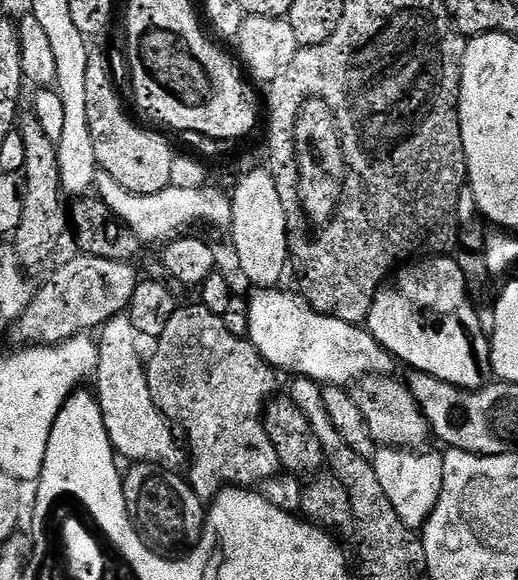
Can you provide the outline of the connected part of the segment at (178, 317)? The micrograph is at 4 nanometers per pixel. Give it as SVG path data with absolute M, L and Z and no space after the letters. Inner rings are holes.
M201 304L194 305L180 305L173 312L173 316L169 316L169 324L165 324L165 332L161 332L161 336L154 339L153 346L155 346L155 351L152 352L151 358L149 354L146 359L145 369L147 371L147 383L149 384L149 396L153 396L153 404L167 417L168 422L178 427L181 434L181 429L183 429L183 434L187 437L187 446L191 449L191 474L189 473L189 481L193 492L197 492L197 496L201 499L213 500L225 489L255 488L258 487L259 483L264 482L266 478L276 477L280 473L281 467L277 460L277 452L273 452L273 444L269 444L269 436L263 431L263 407L267 405L269 399L276 393L275 376L277 374L270 364L259 355L257 348L254 347L252 342L248 341L247 338L233 336L233 332L229 332L229 328L225 328L220 315L209 312L209 308L205 308Z

